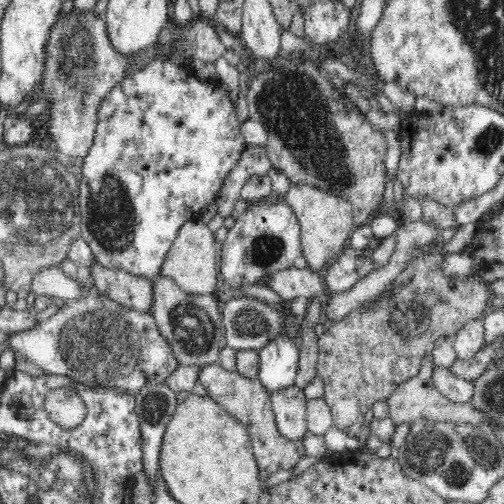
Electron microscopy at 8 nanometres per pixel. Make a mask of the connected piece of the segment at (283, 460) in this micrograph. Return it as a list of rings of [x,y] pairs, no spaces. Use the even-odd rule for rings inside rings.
[[[217,362],[202,366],[198,379],[206,389],[207,396],[222,405],[230,415],[246,427],[262,484],[271,474],[282,468],[288,470],[308,456],[302,440],[288,440],[280,434],[274,416],[271,394],[262,386],[260,378],[243,377],[237,370],[226,370]]]

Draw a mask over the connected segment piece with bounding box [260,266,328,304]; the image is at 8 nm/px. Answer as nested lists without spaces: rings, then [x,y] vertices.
[[[292,266],[286,270],[278,270],[260,284],[277,292],[286,304],[298,296],[318,301],[318,297],[328,294],[320,275],[310,268],[299,269]]]

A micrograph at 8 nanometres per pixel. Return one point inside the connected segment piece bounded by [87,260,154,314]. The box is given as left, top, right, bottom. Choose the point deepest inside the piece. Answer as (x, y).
(134, 291)

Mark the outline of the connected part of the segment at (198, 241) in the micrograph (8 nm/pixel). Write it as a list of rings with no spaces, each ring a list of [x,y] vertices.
[[[200,218],[188,220],[186,224],[182,224],[162,262],[161,275],[173,278],[177,285],[188,294],[214,295],[216,280],[218,280],[216,264],[218,264],[219,252],[214,238],[209,225],[202,222]]]

